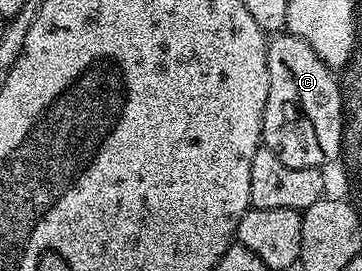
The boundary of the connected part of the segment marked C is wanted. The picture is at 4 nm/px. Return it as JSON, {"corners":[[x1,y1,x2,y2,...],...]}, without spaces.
{"corners":[[289,33,275,34,273,38,269,40,266,48,266,56,268,57,268,69,270,70,270,88,268,89,268,101,266,102,266,109,264,111,264,117,262,118,262,143,264,146,272,153,276,153,276,157,280,157,280,161,284,161,284,165,292,165,292,169,308,169,309,167,323,169,330,163,339,162,342,154,342,127,344,118,341,85,335,68,327,65,325,61,306,44,306,41,302,36]]}

